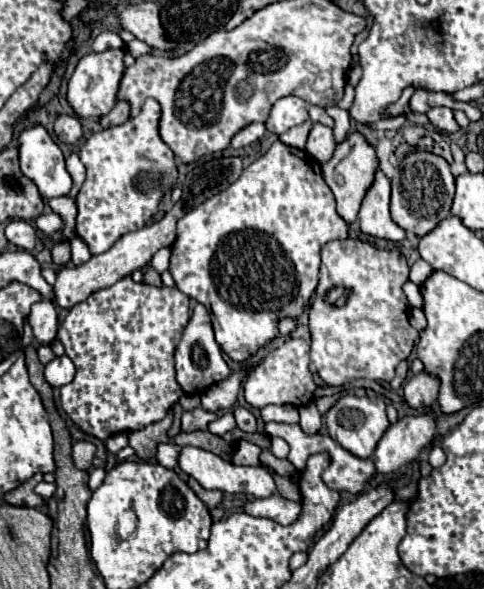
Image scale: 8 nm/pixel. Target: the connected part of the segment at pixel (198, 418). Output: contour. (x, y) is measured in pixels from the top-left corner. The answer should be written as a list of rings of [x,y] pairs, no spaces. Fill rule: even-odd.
[[[202,407],[188,411],[182,415],[182,431],[206,431],[208,423],[218,418],[217,413],[208,413]]]

